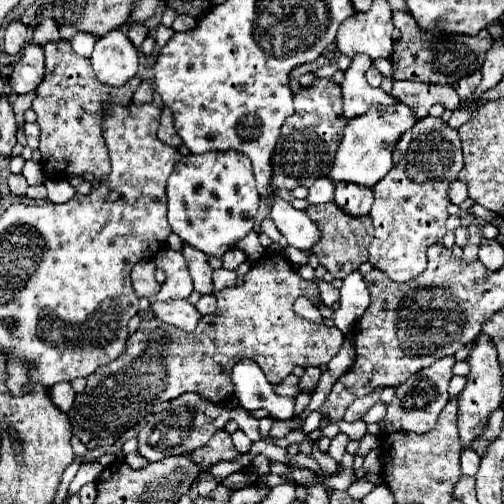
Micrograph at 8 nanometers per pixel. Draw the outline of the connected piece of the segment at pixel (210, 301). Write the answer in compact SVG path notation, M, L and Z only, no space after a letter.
M209 294L209 296L201 296L199 302L195 304L195 308L201 312L201 314L213 314L217 310L217 302L215 302L215 296Z

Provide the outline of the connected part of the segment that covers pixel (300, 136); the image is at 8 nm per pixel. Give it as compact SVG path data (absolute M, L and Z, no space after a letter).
M329 78L317 80L313 86L301 88L301 92L295 94L295 114L285 120L273 154L275 174L271 184L275 190L293 190L297 186L311 188L315 180L329 174L347 124L347 118L341 114L341 102L341 86Z

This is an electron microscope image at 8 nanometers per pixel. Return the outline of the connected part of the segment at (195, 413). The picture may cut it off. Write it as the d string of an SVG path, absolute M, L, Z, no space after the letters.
M189 392L189 394L181 394L179 398L171 400L169 410L155 414L145 428L141 428L139 432L139 448L137 452L147 458L149 462L159 462L161 458L167 456L177 456L177 454L189 454L195 448L205 446L205 442L209 442L209 438L221 430L229 420L235 420L239 424L241 430L245 430L245 434L249 436L251 442L257 442L261 438L259 434L259 420L251 418L241 406L233 408L233 410L225 410L223 406L215 404L215 402L207 402L205 398Z

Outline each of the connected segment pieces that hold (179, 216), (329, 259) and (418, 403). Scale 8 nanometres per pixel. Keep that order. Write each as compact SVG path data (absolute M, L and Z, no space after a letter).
M205 152L199 156L185 156L175 166L167 182L167 220L173 232L193 248L223 256L243 236L253 230L253 218L259 208L259 192L249 158L229 152Z
M329 202L329 204L311 204L307 206L307 214L313 218L313 222L317 222L317 228L321 230L321 238L317 240L317 246L313 246L313 252L317 254L319 262L333 274L333 278L345 278L347 274L355 272L359 268L359 264L367 262L367 248L373 240L373 224L369 216L361 216L361 218L351 218L351 214L343 216L339 210L335 210L337 204Z
M455 356L441 358L433 366L429 366L427 370L417 372L405 384L397 386L397 394L387 408L387 414L385 414L385 420L383 420L385 424L381 424L381 430L383 432L407 430L407 432L417 432L417 434L425 434L425 432L433 430L441 410L449 402L447 388L449 388L449 380L453 376L453 366L455 366Z

